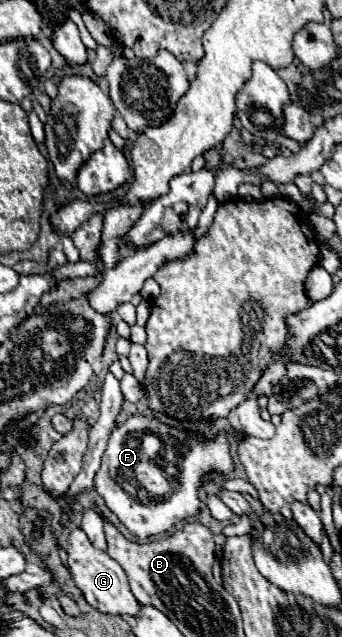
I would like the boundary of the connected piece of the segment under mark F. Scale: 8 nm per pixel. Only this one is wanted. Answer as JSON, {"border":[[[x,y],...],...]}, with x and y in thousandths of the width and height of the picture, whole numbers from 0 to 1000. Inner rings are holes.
{"border":[[[392,650],[327,675],[298,716],[298,732],[275,747],[275,766],[386,841],[427,848],[480,838],[520,819],[585,804],[585,766],[596,763],[596,747],[667,747],[684,741],[673,684],[690,681],[702,678],[673,672],[667,678],[637,678],[637,684],[596,691],[573,688],[561,678],[550,684],[544,675],[520,675],[468,656]],[[409,766],[433,772],[433,788],[404,785]]]}

